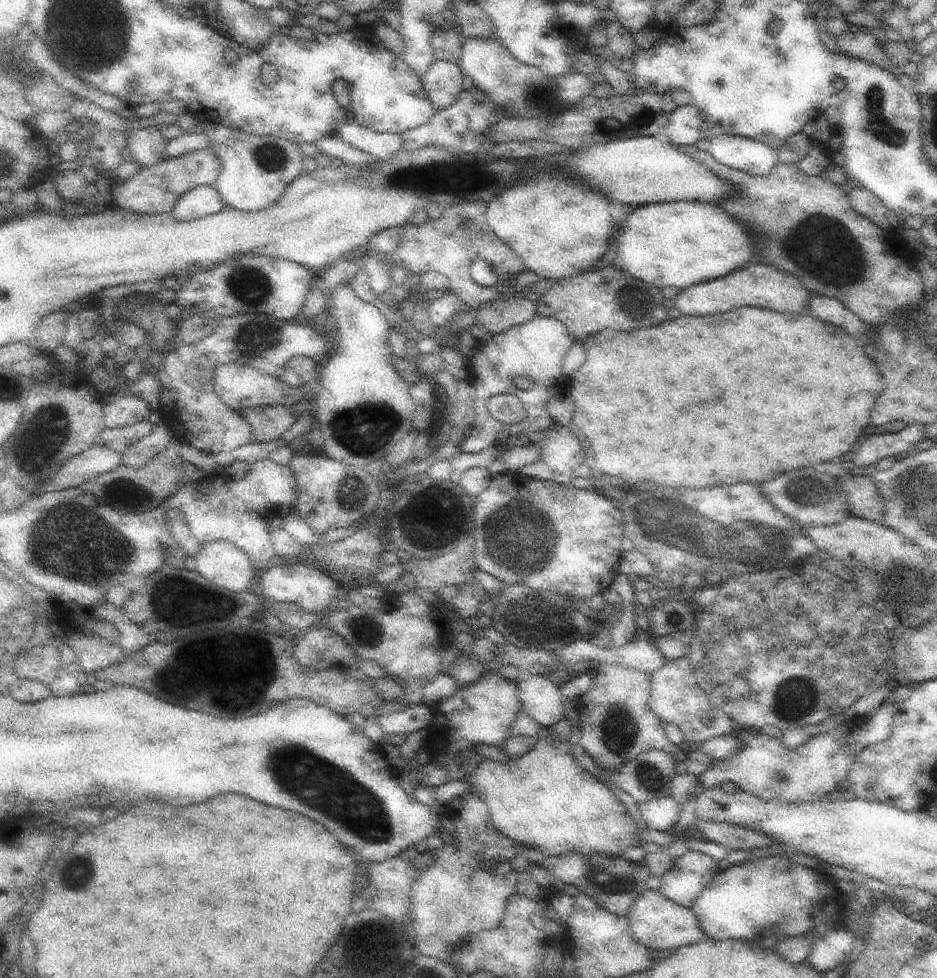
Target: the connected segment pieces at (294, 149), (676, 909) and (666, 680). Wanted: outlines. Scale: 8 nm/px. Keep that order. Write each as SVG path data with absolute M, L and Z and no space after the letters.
M224 124L212 126L212 130L210 147L222 162L215 188L227 207L247 212L273 207L296 178L307 174L305 156L295 143L273 135L248 134Z
M646 889L627 914L634 938L646 948L654 950L680 950L707 938L692 909L672 902L659 890Z
M688 654L671 660L652 675L649 705L665 725L672 723L680 728L685 736L683 744L688 746L689 753L699 744L738 730L736 723L723 710L714 706L710 697L698 686Z

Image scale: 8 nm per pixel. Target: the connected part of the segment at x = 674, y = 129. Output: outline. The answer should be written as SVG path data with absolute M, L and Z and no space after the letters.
M694 103L676 106L668 116L668 124L664 128L665 138L681 145L695 145L705 135L701 130L703 120Z

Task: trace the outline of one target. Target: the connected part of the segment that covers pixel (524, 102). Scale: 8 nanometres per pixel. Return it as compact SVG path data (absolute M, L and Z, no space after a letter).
M468 36L463 40L458 64L465 75L472 78L474 85L496 104L508 110L510 117L540 118L550 120L556 114L566 112L570 106L578 105L584 96L591 96L594 83L590 76L568 72L568 76L552 78L544 70L536 70L512 56L500 38L478 38Z

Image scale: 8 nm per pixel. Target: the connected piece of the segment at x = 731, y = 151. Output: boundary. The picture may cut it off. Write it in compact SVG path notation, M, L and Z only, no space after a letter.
M710 136L709 151L730 168L763 177L778 164L778 153L771 146L743 136Z

